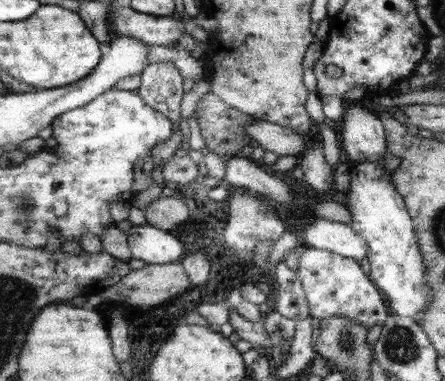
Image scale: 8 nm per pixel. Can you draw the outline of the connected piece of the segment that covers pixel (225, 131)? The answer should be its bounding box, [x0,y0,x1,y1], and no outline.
[194,92,259,161]

